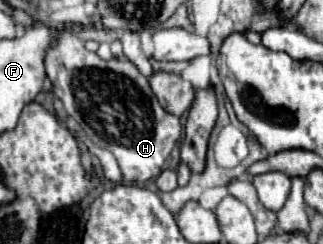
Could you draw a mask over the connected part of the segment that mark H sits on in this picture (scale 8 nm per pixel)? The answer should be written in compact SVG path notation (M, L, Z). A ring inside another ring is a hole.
M62 32L58 44L46 56L46 74L48 78L52 78L52 94L62 100L66 114L82 126L82 130L96 146L106 148L116 156L124 174L124 182L146 182L162 172L164 162L168 160L172 148L182 136L182 124L180 118L172 116L158 104L158 98L154 96L148 78L142 76L134 64L122 62L118 58L102 60L96 52L88 52L78 36Z

